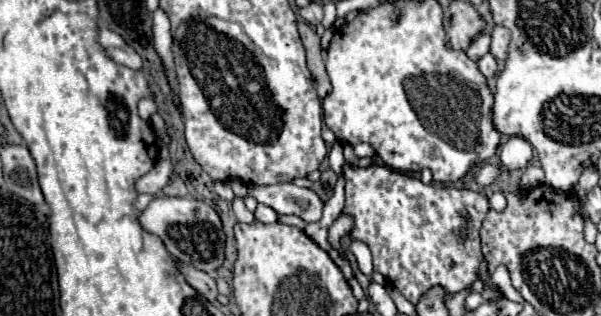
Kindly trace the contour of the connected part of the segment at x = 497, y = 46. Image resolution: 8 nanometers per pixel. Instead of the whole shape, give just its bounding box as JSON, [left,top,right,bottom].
[490,27,510,61]

